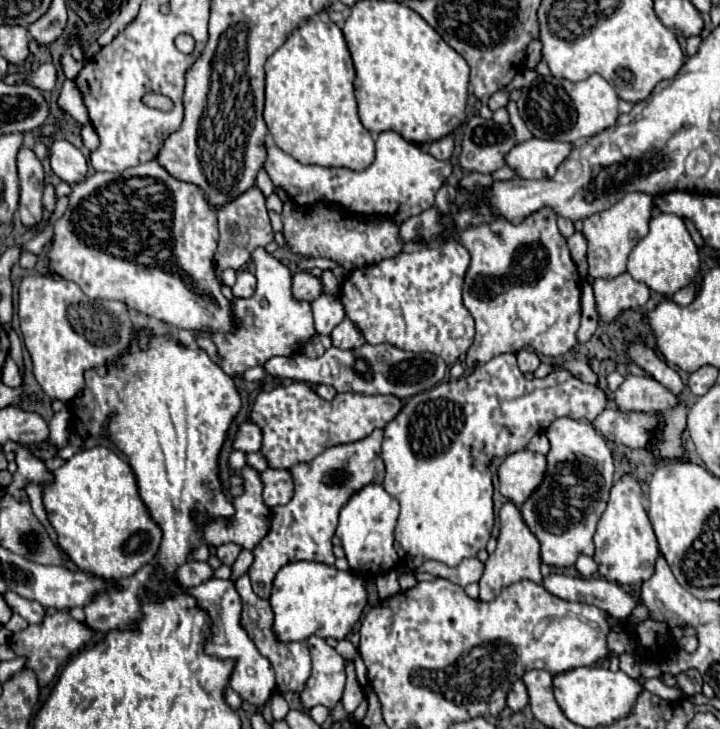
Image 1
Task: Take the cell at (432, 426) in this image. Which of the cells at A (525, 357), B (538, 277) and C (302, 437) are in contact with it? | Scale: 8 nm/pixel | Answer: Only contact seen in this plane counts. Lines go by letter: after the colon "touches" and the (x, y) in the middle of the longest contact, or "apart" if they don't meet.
A: touches (517, 365)
B: touches (492, 358)
C: touches (395, 415)

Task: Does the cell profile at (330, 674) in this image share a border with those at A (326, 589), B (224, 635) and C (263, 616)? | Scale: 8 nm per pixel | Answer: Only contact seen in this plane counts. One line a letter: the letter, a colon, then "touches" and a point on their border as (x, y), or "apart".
A: touches (317, 636)
B: apart
C: touches (310, 665)

